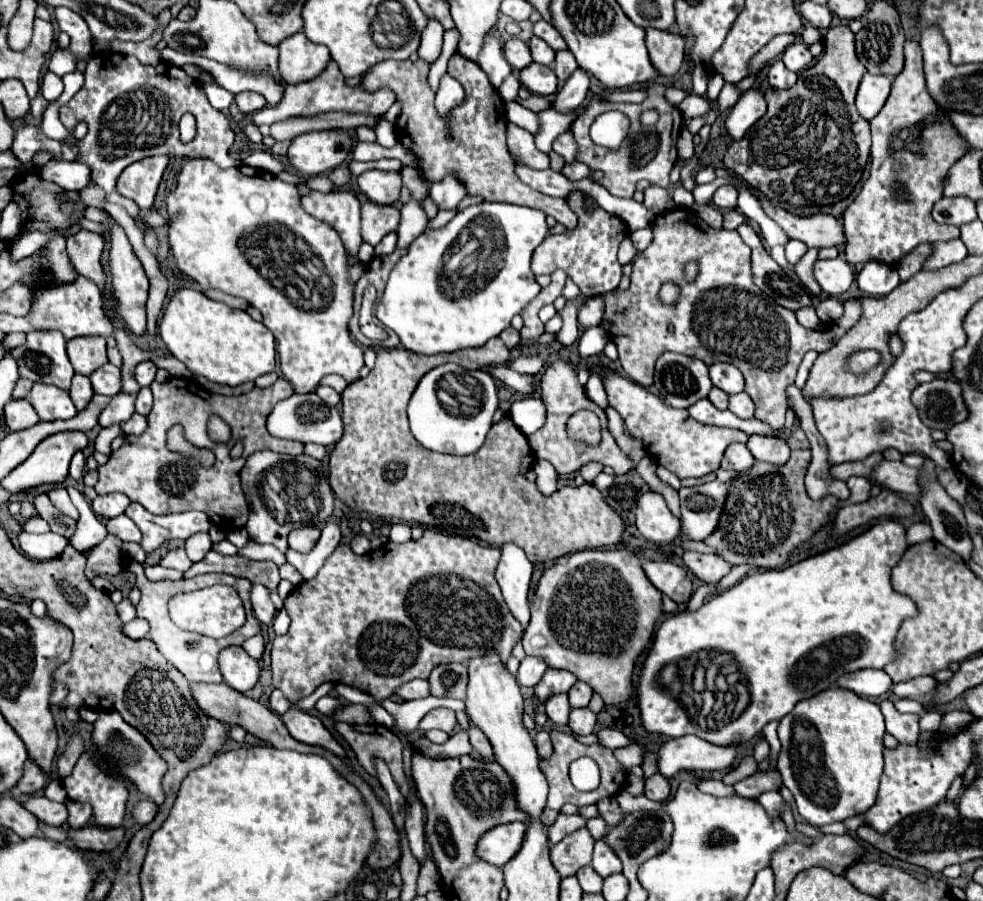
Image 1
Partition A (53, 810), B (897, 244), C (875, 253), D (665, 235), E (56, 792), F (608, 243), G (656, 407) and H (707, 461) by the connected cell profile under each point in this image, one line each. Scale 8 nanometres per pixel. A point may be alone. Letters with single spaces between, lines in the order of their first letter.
A
B C
D
E
F
G H

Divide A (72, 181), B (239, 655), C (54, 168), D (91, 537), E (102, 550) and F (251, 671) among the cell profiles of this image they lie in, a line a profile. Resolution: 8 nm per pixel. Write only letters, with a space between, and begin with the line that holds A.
A C
B F
D
E

